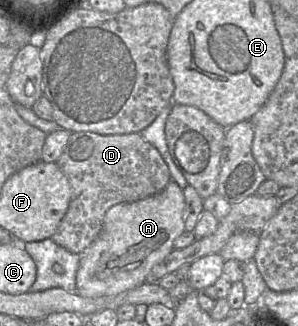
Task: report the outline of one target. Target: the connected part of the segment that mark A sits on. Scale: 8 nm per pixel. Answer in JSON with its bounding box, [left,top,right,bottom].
[76,179,184,297]

